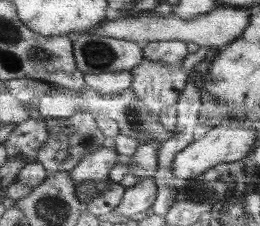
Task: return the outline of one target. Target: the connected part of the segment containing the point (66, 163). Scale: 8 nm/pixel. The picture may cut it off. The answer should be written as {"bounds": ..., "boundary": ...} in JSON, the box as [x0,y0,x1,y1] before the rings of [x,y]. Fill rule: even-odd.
{"bounds":[39,113,106,176],"boundary":[[[80,113],[69,118],[48,118],[48,127],[51,128],[50,140],[40,150],[39,160],[46,166],[49,176],[58,172],[71,172],[86,156],[104,147],[106,134],[102,132],[97,121],[97,114]]]}

